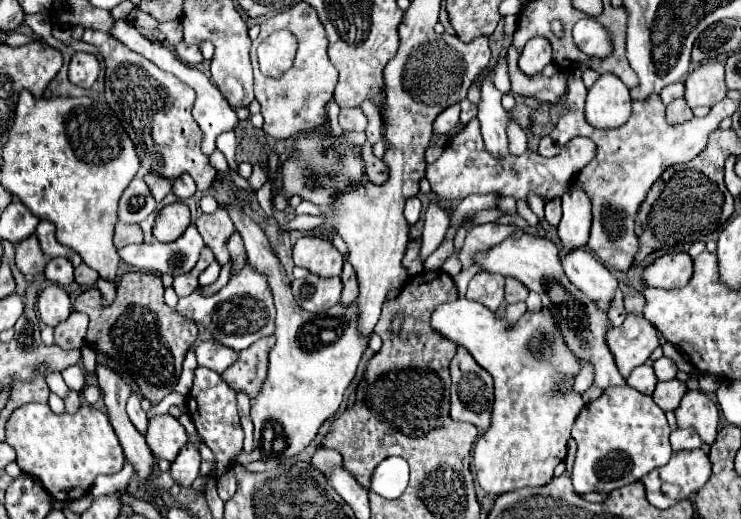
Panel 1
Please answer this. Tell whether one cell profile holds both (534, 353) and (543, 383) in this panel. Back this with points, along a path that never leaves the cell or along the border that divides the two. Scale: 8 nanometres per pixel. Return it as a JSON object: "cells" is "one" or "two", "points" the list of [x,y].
{"cells":"one","points":[[542,368]]}

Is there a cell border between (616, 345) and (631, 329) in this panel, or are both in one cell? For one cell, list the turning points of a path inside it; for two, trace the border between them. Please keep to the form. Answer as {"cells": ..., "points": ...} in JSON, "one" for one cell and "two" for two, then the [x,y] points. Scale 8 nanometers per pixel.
{"cells":"one","points":[[622,335]]}

